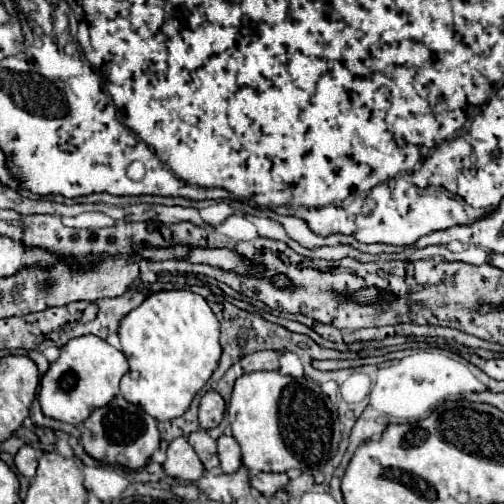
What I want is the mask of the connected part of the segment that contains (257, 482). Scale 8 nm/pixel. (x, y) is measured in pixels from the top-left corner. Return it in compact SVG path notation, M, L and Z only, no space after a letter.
M252 473L250 477L250 485L254 489L258 489L262 495L274 495L278 489L282 489L288 483L286 473Z

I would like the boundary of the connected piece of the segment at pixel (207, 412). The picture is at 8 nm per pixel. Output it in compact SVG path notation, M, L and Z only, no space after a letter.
M208 391L202 395L202 401L200 401L200 427L202 429L210 429L210 427L216 427L220 425L222 421L222 415L224 415L224 399L218 391Z

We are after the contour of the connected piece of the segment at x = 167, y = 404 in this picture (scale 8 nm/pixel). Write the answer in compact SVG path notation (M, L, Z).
M174 289L174 291L158 291L146 297L136 309L132 309L118 327L118 335L122 341L122 353L128 357L128 373L120 381L120 391L124 399L136 403L148 411L158 421L168 421L180 417L192 403L194 395L204 387L204 383L214 373L220 359L220 323L204 297L192 291Z

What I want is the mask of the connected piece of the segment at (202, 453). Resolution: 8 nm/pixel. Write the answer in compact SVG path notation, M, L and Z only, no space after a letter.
M194 431L194 433L190 433L188 435L188 443L194 447L194 451L198 453L200 461L204 463L204 467L208 471L220 465L218 453L216 453L216 441L206 431Z

